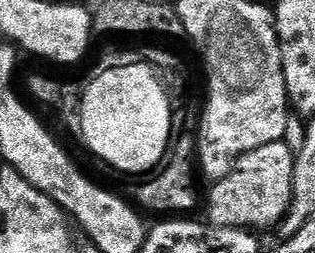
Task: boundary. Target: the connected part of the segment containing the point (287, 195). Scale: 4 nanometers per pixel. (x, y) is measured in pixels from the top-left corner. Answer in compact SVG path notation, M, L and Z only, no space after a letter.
M285 141L266 143L264 147L258 147L236 160L236 166L228 172L221 181L215 182L208 193L208 217L207 220L214 225L222 227L234 227L235 229L250 229L261 231L279 226L288 214L288 208L292 202L292 184L294 183L294 167L296 158L290 151Z

